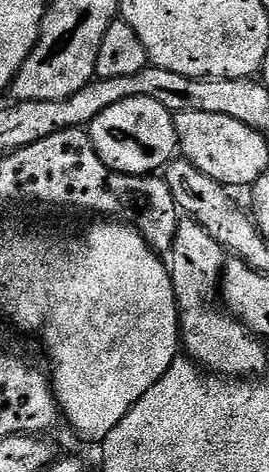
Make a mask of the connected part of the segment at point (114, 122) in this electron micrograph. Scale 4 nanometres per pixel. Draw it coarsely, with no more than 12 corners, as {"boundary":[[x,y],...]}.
{"boundary":[[124,99],[90,122],[109,169],[157,174],[178,149],[174,114]]}

